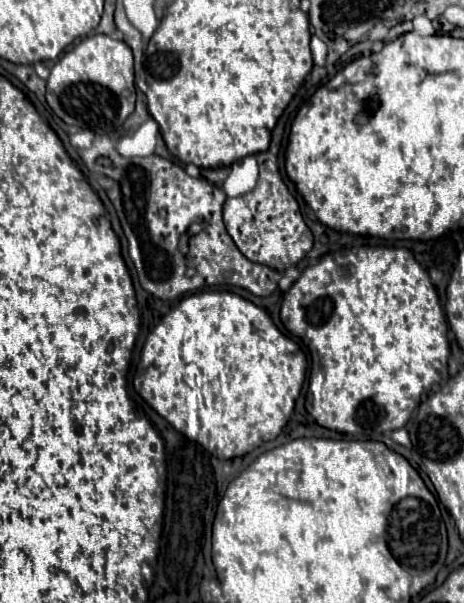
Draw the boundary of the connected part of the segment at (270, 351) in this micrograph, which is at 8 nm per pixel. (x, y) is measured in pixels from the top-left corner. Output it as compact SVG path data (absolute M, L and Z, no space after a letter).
M202 291L202 293L194 293L188 295L184 299L180 299L180 303L156 325L156 329L148 335L144 349L142 349L142 357L137 367L133 387L134 390L160 415L164 417L178 433L186 435L190 441L200 443L206 451L210 451L212 455L216 455L218 459L234 459L234 457L244 457L248 451L252 451L254 447L258 447L262 441L272 441L278 437L278 433L282 431L282 427L286 425L290 413L294 411L294 401L300 395L300 389L304 385L306 379L306 355L300 349L300 345L288 337L284 337L278 327L272 323L272 319L268 317L268 313L260 307L256 307L254 303L228 293L228 291Z

